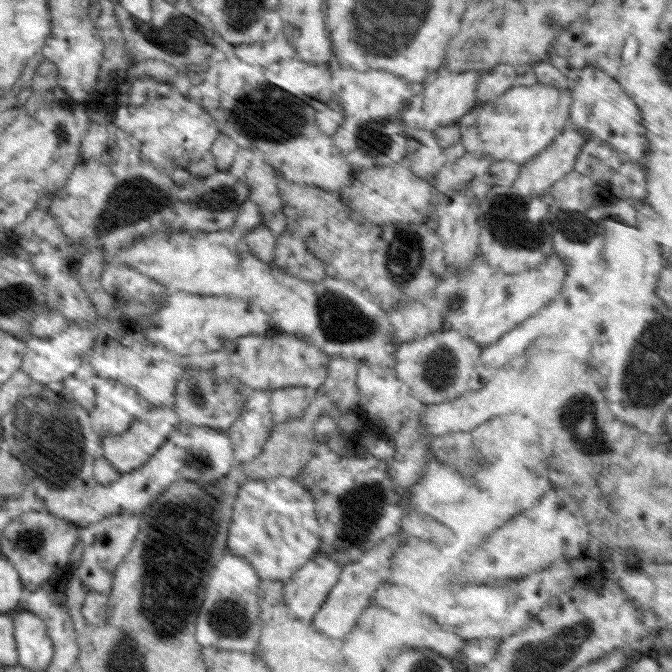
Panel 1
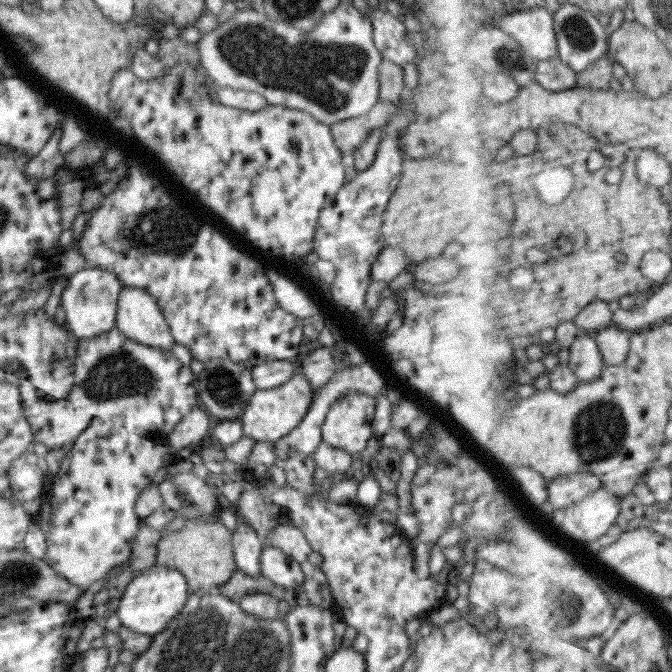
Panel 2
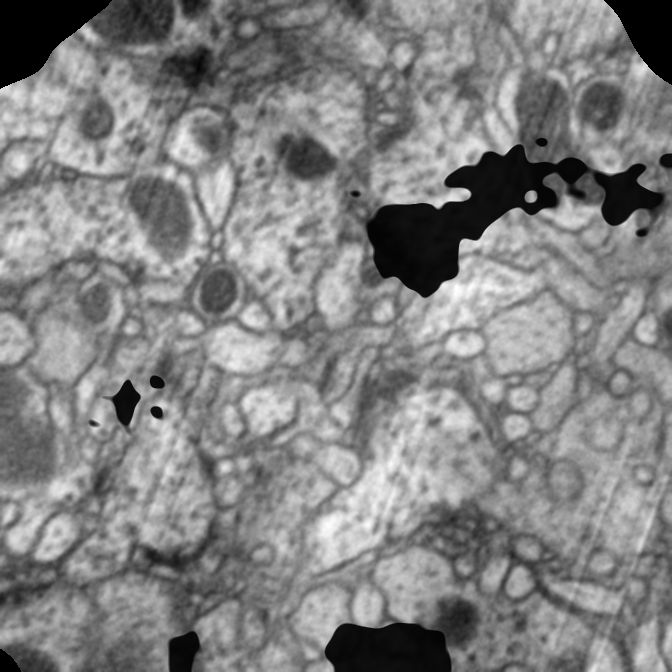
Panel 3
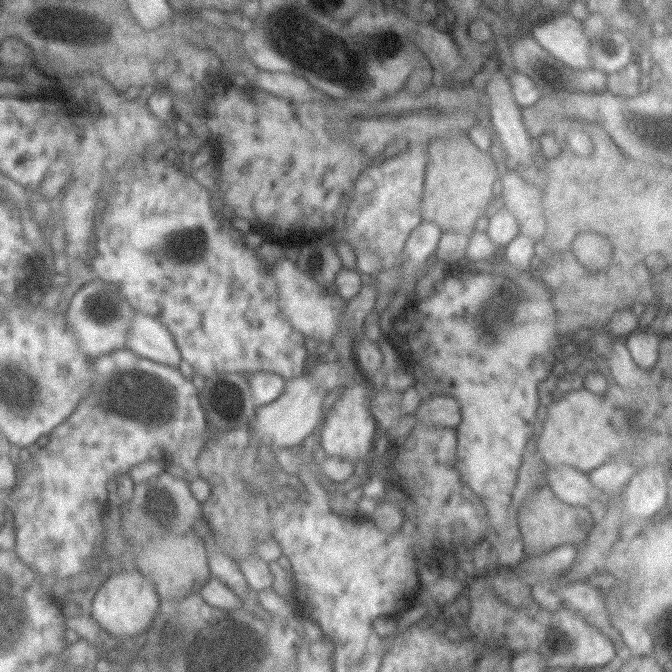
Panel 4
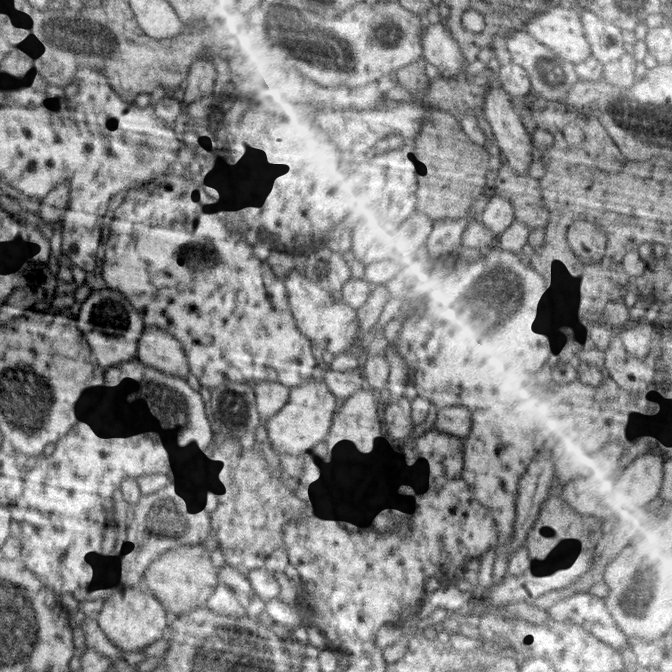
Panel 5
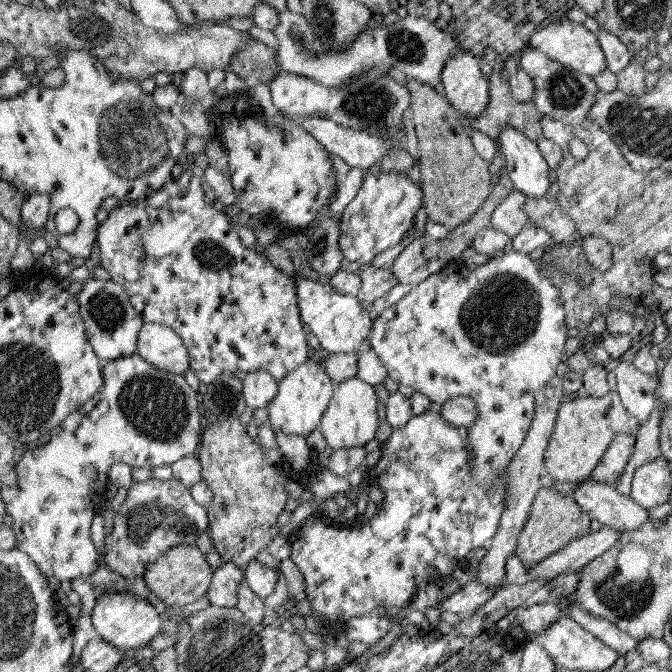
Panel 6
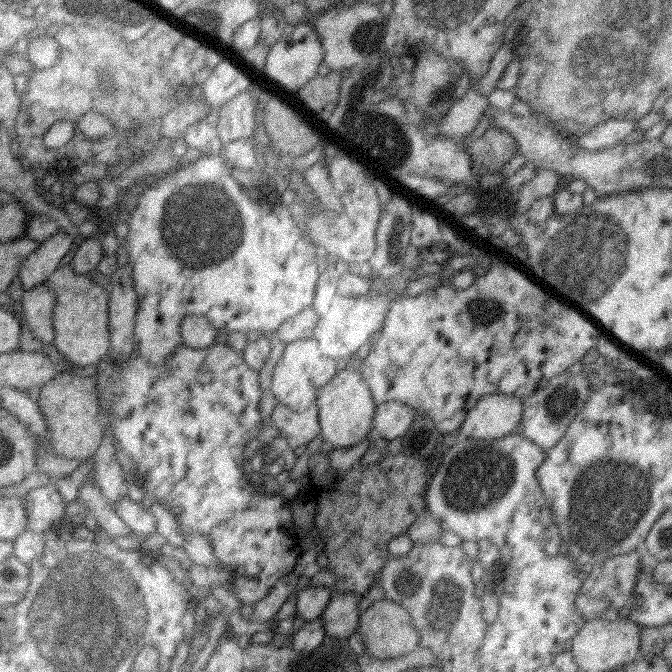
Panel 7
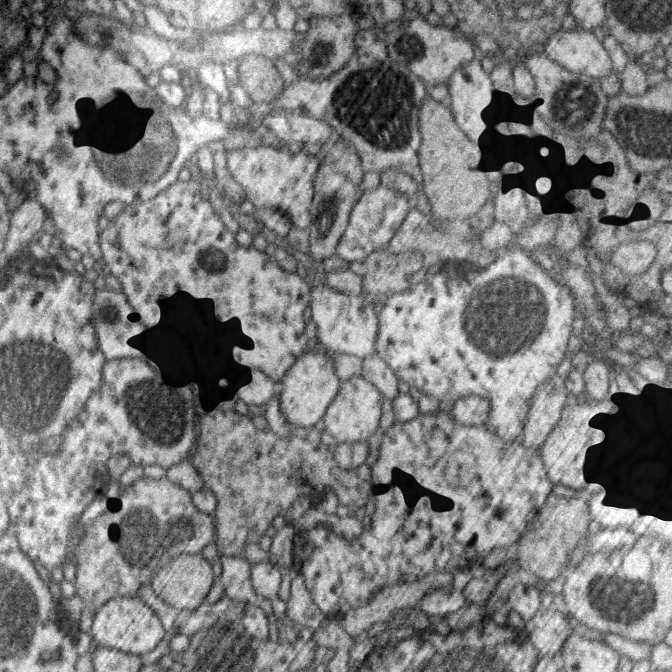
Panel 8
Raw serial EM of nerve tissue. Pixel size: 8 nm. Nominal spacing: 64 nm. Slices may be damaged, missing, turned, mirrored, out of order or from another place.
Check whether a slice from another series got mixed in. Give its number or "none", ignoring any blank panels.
1

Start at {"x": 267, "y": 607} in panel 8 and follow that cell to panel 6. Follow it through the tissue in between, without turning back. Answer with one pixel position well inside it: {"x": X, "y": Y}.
{"x": 228, "y": 577}

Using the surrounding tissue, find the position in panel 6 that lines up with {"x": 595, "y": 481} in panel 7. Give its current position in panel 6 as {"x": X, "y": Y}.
{"x": 46, "y": 368}

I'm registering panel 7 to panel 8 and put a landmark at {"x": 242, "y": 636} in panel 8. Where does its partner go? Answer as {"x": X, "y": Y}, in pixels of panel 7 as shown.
{"x": 310, "y": 662}

